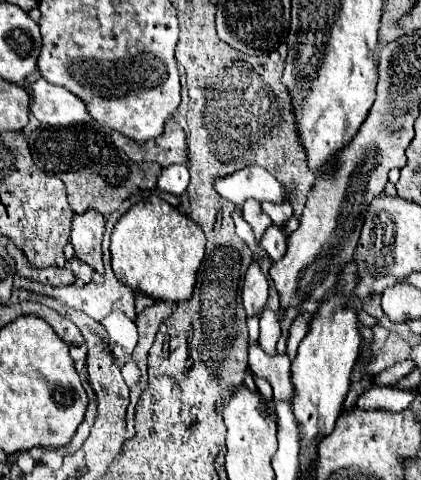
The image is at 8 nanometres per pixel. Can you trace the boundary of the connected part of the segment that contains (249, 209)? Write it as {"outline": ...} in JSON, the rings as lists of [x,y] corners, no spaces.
{"outline":[[[248,202],[248,204],[244,204],[242,218],[252,226],[256,242],[260,242],[262,236],[264,236],[264,232],[272,226],[272,220],[260,210],[260,202]]]}

